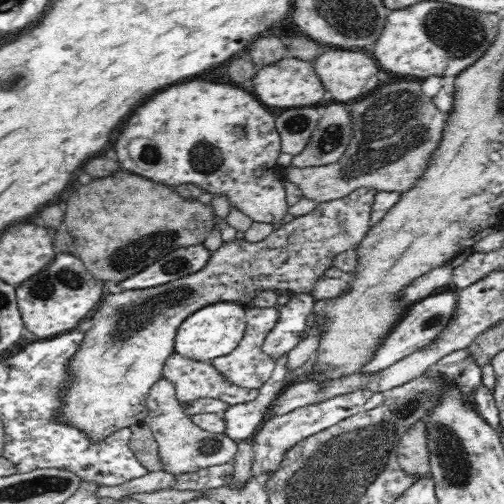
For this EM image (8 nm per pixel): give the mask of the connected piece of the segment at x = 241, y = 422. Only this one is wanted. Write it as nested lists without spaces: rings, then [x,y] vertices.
[[[287,354],[280,356],[275,361],[275,368],[268,381],[259,389],[259,396],[251,402],[243,404],[229,405],[228,410],[223,414],[226,422],[226,431],[232,440],[249,441],[252,436],[256,435],[260,428],[270,418],[272,404],[278,399],[286,387],[284,377],[287,374],[285,367]]]

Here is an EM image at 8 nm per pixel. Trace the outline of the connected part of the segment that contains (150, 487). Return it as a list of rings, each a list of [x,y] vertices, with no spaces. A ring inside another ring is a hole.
[[[161,469],[148,472],[148,474],[140,476],[140,478],[133,478],[118,486],[100,486],[100,490],[96,490],[96,497],[110,497],[117,500],[131,494],[148,494],[148,492],[172,489],[176,482],[178,482],[178,477],[175,474]]]

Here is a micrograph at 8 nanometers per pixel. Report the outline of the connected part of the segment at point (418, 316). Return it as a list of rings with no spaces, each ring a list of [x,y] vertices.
[[[448,291],[444,293],[432,294],[426,298],[413,303],[409,307],[408,314],[399,320],[398,324],[386,335],[381,345],[375,350],[371,359],[361,368],[361,372],[367,373],[384,370],[392,366],[395,362],[402,360],[405,356],[419,351],[423,346],[432,342],[440,331],[449,323],[453,317],[457,301],[457,292]]]

